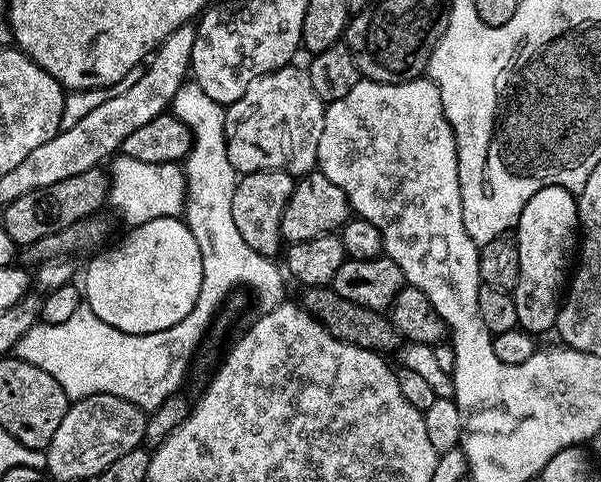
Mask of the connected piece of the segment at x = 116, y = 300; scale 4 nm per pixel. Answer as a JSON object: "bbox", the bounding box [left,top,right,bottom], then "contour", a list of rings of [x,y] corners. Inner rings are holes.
{"bbox":[81,217,201,335],"contour":[[[179,217],[150,219],[134,226],[129,233],[115,250],[104,248],[90,258],[87,274],[81,280],[85,303],[101,323],[109,323],[109,327],[117,331],[133,335],[165,331],[193,313],[193,303],[197,303],[201,291],[201,247],[197,239],[193,239],[193,231],[189,231],[186,220]]]}

